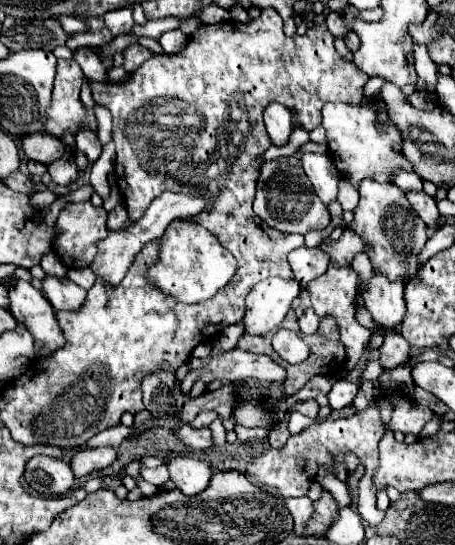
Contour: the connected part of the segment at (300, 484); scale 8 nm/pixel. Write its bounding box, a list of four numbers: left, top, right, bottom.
[247,404,387,526]

